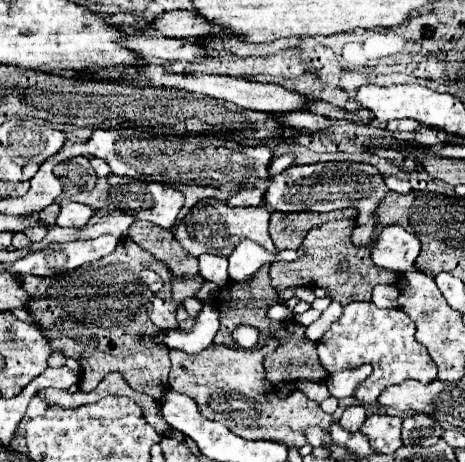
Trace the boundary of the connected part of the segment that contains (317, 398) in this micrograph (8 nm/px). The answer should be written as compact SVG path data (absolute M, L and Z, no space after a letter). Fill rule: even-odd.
M308 380L306 382L296 382L296 388L304 390L314 402L322 402L322 400L326 400L330 396L324 382L308 382Z

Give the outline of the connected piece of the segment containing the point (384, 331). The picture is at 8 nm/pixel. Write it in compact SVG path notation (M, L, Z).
M352 302L344 306L342 318L336 320L318 342L320 364L324 364L328 372L372 364L374 372L354 392L358 402L364 406L374 404L384 388L400 384L404 380L414 378L428 384L436 380L436 364L428 356L426 348L416 342L414 328L416 324L402 310L378 308L372 302Z

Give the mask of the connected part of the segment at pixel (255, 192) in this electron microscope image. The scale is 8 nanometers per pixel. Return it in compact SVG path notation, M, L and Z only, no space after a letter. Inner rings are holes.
M248 188L248 190L240 190L236 196L228 198L226 202L232 206L262 206L264 200L264 192L260 188Z

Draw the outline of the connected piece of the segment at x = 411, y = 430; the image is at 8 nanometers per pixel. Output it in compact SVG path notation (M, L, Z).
M414 414L406 416L402 424L402 442L404 446L432 446L442 436L440 424L426 416L426 414Z

